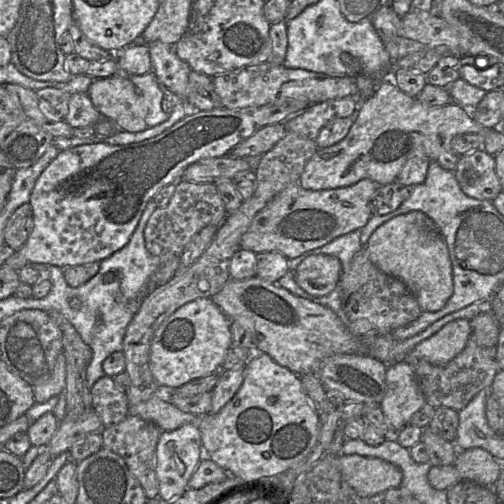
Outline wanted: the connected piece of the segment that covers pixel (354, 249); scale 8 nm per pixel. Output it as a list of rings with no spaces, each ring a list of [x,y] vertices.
[[[361,229],[339,236],[322,247],[309,250],[301,256],[289,259],[290,271],[295,271],[298,265],[308,256],[328,254],[337,257],[342,264],[342,271],[348,268],[354,255],[361,249]]]

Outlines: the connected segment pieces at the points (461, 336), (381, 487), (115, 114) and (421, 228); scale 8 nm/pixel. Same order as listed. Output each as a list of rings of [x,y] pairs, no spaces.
[[[470,320],[451,321],[430,338],[418,343],[405,361],[411,363],[412,358],[421,358],[435,365],[444,365],[465,348],[471,332]]]
[[[339,454],[343,479],[362,497],[398,488],[402,481],[401,469],[388,461],[358,454]]]
[[[116,74],[107,78],[95,79],[87,94],[103,117],[111,120],[120,130],[141,132],[149,127],[145,99],[137,86],[128,78]]]
[[[411,211],[385,222],[372,233],[365,247],[379,270],[407,285],[423,312],[441,310],[453,294],[448,247],[438,226],[424,212]]]

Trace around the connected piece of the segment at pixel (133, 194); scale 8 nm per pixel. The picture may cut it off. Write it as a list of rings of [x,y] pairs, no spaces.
[[[285,100],[276,104],[227,109],[202,110],[189,113],[182,120],[159,135],[128,145],[92,143],[61,150],[37,179],[31,192],[30,204],[34,214],[34,227],[26,243],[18,250],[5,247],[1,264],[20,271],[28,264],[48,263],[65,268],[67,266],[100,262],[123,248],[139,224],[147,204],[165,186],[176,184],[191,164],[205,159],[230,154],[242,141],[259,129],[281,123],[292,115],[304,111],[307,103]]]

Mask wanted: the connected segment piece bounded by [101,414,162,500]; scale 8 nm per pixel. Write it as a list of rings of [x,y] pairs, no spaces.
[[[129,414],[123,421],[117,424],[104,426],[101,430],[103,447],[124,459],[129,471],[142,486],[147,500],[159,498],[155,468],[156,446],[161,432],[154,423],[132,414]]]

